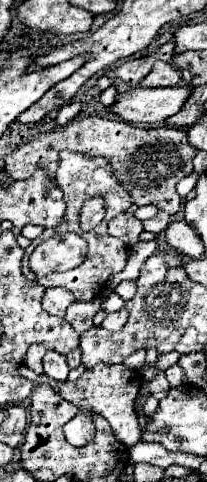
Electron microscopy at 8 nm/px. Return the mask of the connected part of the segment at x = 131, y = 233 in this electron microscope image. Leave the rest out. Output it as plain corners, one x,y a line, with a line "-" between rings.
127,212
115,216
115,218
109,222
109,232
111,232
111,236
123,240
127,246
133,246
135,242
139,242
141,230
143,230
141,220
135,218
133,214
127,214

